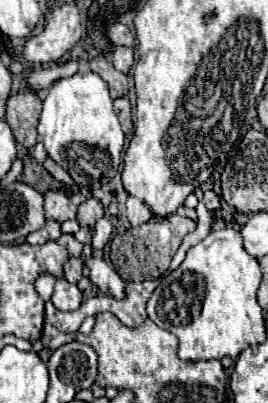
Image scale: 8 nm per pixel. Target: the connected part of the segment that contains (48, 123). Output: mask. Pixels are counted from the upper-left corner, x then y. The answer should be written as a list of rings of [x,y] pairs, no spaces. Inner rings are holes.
[[[93,71],[77,73],[69,79],[59,79],[57,83],[53,83],[53,87],[49,89],[49,93],[43,101],[43,111],[39,117],[37,131],[39,131],[39,139],[43,141],[49,157],[53,161],[57,161],[61,167],[65,167],[65,163],[67,163],[67,157],[63,157],[63,153],[65,153],[63,149],[73,141],[81,141],[89,147],[109,153],[111,155],[109,171],[113,171],[113,173],[117,169],[117,163],[121,163],[125,135],[123,135],[117,115],[113,111],[113,99],[109,97],[109,89],[103,83],[103,79],[99,75],[95,75]]]

